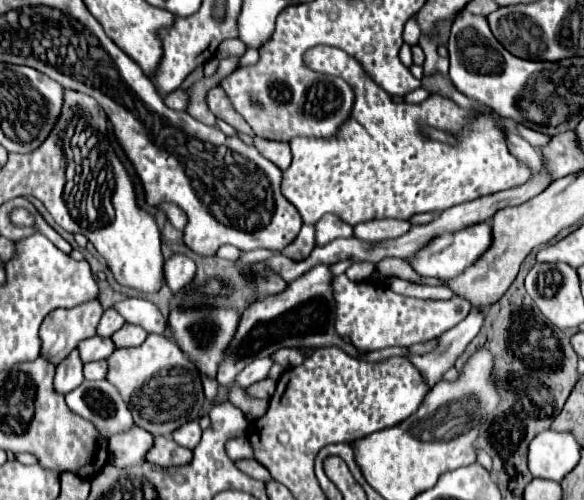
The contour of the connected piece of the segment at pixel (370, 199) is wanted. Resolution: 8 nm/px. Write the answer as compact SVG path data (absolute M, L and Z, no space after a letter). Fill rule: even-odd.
M317 45L305 51L305 65L313 71L345 79L353 87L357 97L351 119L339 129L337 137L291 141L293 163L289 165L289 169L283 171L281 193L297 207L297 211L303 217L303 223L317 223L325 213L333 213L349 225L357 225L371 219L387 219L387 217L409 219L417 213L427 213L427 211L441 213L453 205L523 185L531 177L529 167L521 163L515 155L511 155L511 151L507 149L505 119L489 109L487 113L469 111L459 107L449 97L441 95L431 95L419 105L395 103L379 85L375 85L353 57L349 57L337 47ZM419 125L431 125L439 131L457 137L457 141L455 143L427 141L421 135Z

